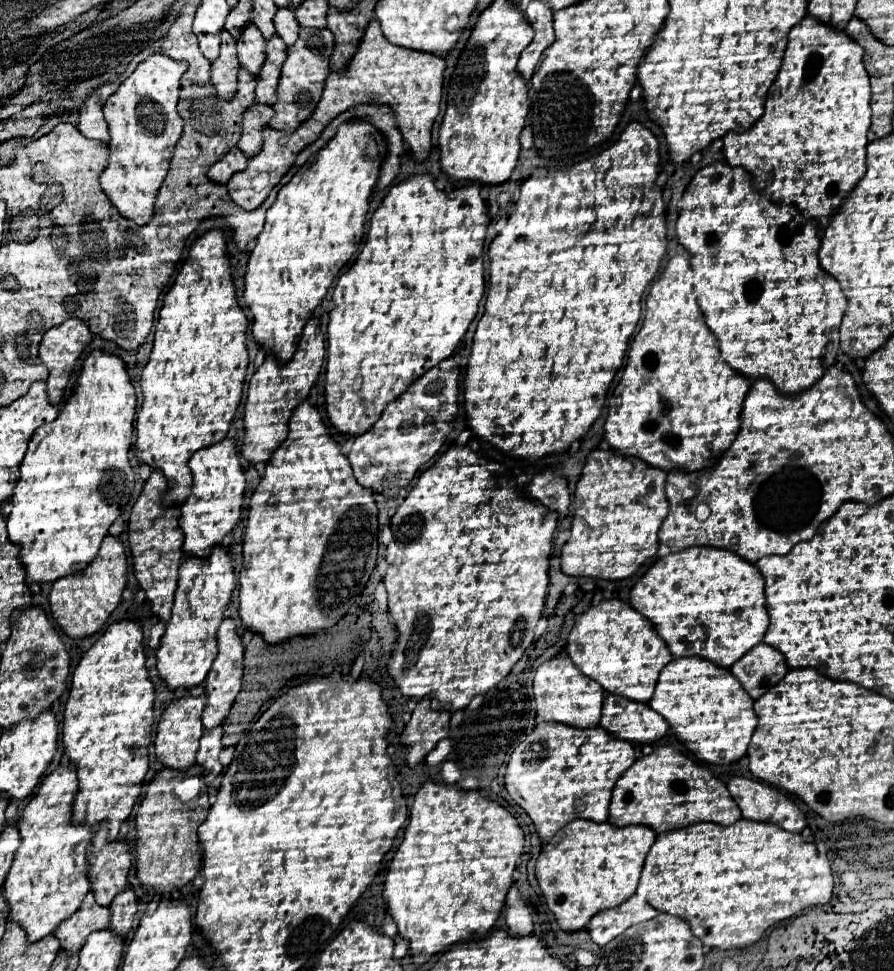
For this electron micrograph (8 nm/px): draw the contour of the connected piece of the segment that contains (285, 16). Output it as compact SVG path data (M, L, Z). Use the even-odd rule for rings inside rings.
M277 7L277 13L275 13L275 17L273 17L273 23L275 23L277 35L279 35L287 45L295 43L297 31L299 31L299 23L297 23L297 19L295 19L295 15L293 15L291 9L287 9L287 7Z

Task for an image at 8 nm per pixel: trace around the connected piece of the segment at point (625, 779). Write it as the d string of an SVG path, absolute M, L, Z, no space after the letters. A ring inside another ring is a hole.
M659 745L651 755L637 759L619 777L613 787L609 807L609 821L613 825L623 827L629 823L639 823L655 829L657 833L681 829L699 821L731 825L739 817L739 807L729 795L727 785L719 781L705 765L695 763L669 745Z

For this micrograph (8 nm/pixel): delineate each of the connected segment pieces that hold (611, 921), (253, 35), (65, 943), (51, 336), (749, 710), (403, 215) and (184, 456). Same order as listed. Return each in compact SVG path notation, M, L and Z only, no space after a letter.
M631 895L625 903L599 911L591 921L589 921L589 935L591 939L603 947L607 945L611 939L615 939L617 935L621 935L627 927L653 919L657 915L657 911L641 897Z
M247 23L241 29L241 35L237 39L237 55L239 63L247 67L255 75L259 71L259 63L263 63L263 35L257 31L253 23Z
M89 891L81 907L69 919L61 921L53 935L61 941L61 949L77 953L79 947L83 947L87 935L103 927L109 927L109 921L111 921L111 909L99 905L95 901L93 891Z
M73 317L63 321L57 327L51 327L43 333L43 339L39 343L39 359L49 369L47 377L47 395L53 405L57 405L63 397L63 391L67 387L69 373L75 367L75 361L79 359L85 345L91 341L89 327Z
M697 655L677 657L661 669L649 707L667 719L677 739L683 741L697 759L715 765L729 765L741 759L757 727L753 699L743 691L735 675Z
M421 173L421 175L411 175L407 179L403 179L401 183L393 185L389 189L389 193L383 197L381 205L377 207L377 211L371 217L369 223L369 231L367 231L367 241L363 241L361 251L355 259L355 263L337 279L335 291L333 291L333 309L329 313L329 327L327 327L327 381L325 381L325 409L327 409L327 417L333 423L333 427L341 433L347 435L361 435L363 431L371 429L375 419L379 419L383 407L387 407L387 403L391 403L391 399L397 399L399 393L405 391L405 387L409 383L413 383L419 375L423 375L423 371L435 367L439 361L443 361L445 357L449 357L457 343L463 339L469 323L473 321L473 317L477 315L477 307L479 301L483 297L485 291L485 277L483 277L483 241L485 241L485 233L489 227L489 207L483 201L483 197L479 195L481 185L479 183L469 183L465 187L453 189L453 191L439 191L435 187L435 177L429 173Z
M209 229L207 233L199 235L191 249L189 249L189 257L187 261L183 261L177 277L175 277L175 283L171 285L171 289L167 291L167 295L163 297L163 307L159 311L159 321L157 321L157 327L155 327L155 341L153 341L153 351L151 351L151 357L149 357L149 363L145 365L141 373L141 389L143 389L143 403L141 403L141 411L137 415L137 441L135 441L135 455L139 461L147 463L149 467L153 469L161 469L163 475L167 477L167 485L169 485L169 493L167 493L167 499L169 499L169 505L175 505L175 503L183 503L187 499L187 495L191 493L191 483L193 483L193 477L191 477L191 469L187 467L187 459L199 449L199 447L207 447L211 443L217 443L219 439L223 439L229 431L229 425L233 421L233 415L237 411L237 405L241 401L241 395L243 395L243 383L245 383L245 371L247 371L247 365L249 365L249 355L247 355L247 317L243 313L243 307L239 305L237 301L237 293L235 293L235 285L233 285L233 277L231 277L231 263L229 263L229 255L227 255L227 243L225 243L225 233L221 229Z

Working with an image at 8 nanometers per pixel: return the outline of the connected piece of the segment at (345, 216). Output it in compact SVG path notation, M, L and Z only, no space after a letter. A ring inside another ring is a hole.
M351 119L337 127L337 133L329 143L319 149L311 161L307 161L291 177L287 185L277 193L275 203L267 211L267 221L257 237L257 243L249 255L245 273L245 303L253 313L253 335L261 347L273 351L281 363L287 363L297 349L299 335L313 315L315 307L323 301L331 281L339 275L343 265L355 255L359 241L363 239L363 223L369 209L369 195L377 183L379 167L387 157L387 141L375 125L365 119Z

